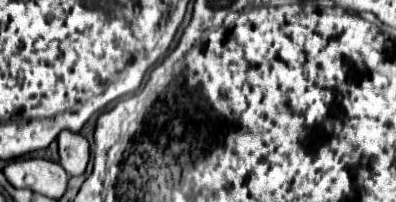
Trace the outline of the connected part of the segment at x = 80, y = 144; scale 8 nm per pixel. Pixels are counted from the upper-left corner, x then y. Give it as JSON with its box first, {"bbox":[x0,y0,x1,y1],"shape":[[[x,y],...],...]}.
{"bbox":[58,130,90,176],"shape":[[[62,130],[58,136],[60,148],[60,166],[66,170],[68,176],[82,176],[88,166],[90,146],[82,134]]]}

